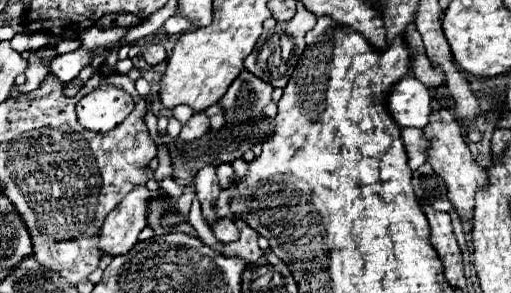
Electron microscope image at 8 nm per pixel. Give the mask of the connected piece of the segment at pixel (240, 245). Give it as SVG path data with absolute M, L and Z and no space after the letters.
M235 219L235 223L241 229L241 237L235 243L225 245L225 253L223 255L227 255L227 257L241 257L247 263L257 261L263 255L263 251L257 245L257 237L259 235L243 219Z

